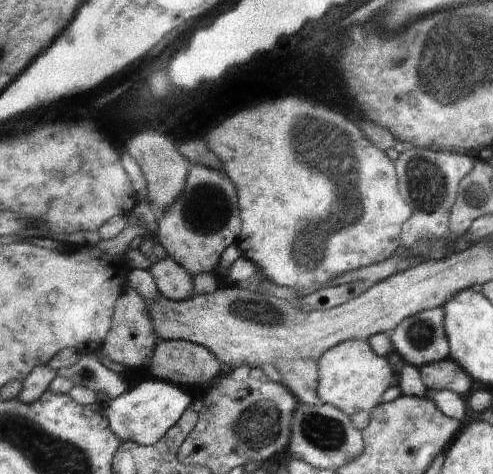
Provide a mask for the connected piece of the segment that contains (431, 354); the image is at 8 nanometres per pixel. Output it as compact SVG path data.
M435 307L417 313L390 332L391 342L404 362L420 368L450 358L446 334L446 312Z

